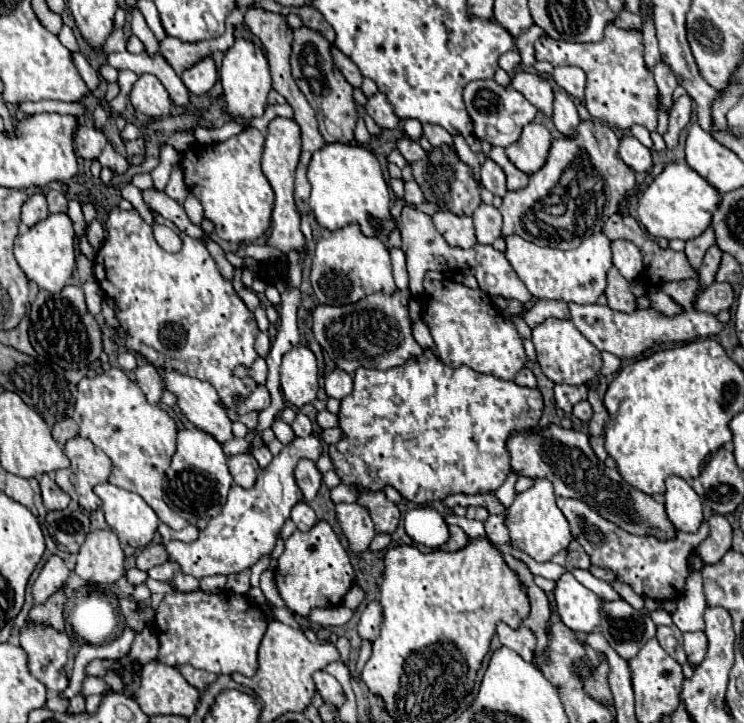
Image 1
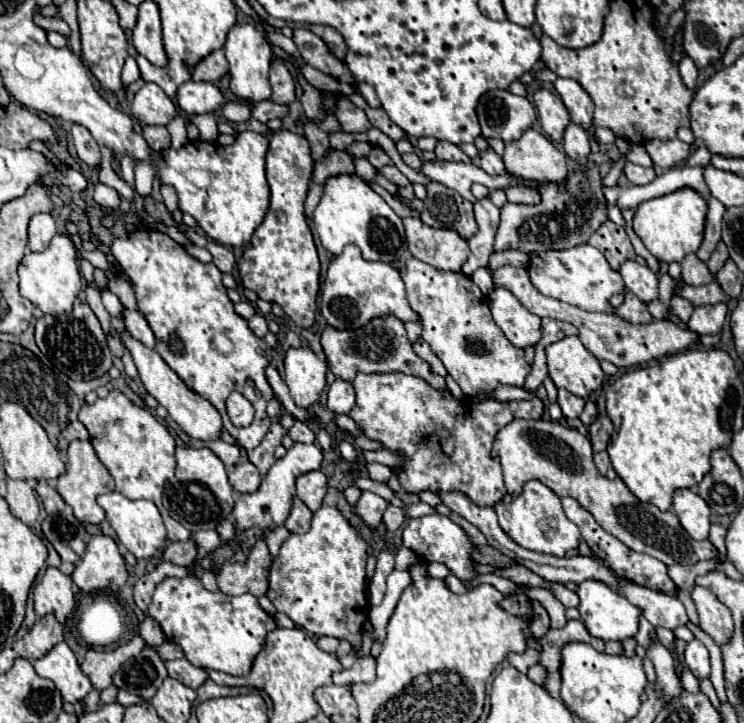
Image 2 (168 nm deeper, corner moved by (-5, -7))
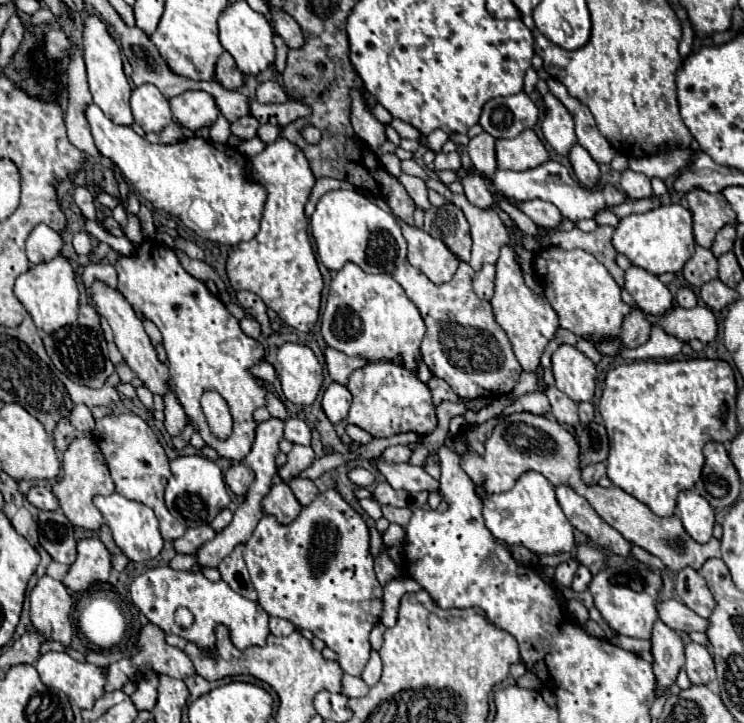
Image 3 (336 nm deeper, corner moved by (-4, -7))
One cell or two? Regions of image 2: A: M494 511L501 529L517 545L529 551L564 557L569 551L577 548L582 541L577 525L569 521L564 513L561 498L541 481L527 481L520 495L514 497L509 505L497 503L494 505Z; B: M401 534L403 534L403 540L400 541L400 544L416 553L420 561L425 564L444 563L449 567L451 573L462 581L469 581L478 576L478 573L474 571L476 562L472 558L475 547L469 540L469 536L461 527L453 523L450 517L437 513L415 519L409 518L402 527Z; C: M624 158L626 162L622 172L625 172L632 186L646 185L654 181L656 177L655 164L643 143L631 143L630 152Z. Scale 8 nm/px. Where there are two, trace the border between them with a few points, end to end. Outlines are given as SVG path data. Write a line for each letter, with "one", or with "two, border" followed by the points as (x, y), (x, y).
A: one
B: one
C: two, border (626, 161), (630, 160), (636, 164), (654, 167)

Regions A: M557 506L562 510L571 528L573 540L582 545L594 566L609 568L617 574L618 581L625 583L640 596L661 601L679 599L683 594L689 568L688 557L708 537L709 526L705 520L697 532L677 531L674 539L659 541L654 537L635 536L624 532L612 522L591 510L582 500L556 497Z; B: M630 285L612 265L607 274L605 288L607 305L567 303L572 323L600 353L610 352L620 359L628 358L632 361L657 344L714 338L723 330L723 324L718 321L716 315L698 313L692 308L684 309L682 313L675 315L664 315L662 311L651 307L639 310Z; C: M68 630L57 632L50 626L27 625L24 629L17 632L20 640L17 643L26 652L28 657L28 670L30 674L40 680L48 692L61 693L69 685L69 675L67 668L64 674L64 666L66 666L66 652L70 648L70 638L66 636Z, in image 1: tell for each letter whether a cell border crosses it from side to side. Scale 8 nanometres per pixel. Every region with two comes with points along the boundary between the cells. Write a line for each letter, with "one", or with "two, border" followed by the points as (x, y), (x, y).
A: one
B: two, border (607, 305), (626, 313), (637, 309)
C: one

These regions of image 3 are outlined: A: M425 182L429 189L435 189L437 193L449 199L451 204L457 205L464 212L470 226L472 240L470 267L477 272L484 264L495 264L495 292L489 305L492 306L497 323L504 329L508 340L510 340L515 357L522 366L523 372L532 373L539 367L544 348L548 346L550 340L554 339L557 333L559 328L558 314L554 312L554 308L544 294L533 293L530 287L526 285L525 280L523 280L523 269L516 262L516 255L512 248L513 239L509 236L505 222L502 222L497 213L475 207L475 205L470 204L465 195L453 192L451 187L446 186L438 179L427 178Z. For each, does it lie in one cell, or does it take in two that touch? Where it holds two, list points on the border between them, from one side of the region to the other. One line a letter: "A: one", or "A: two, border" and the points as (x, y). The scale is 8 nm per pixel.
A: two, border (511, 245), (504, 244), (500, 248), (495, 263)

